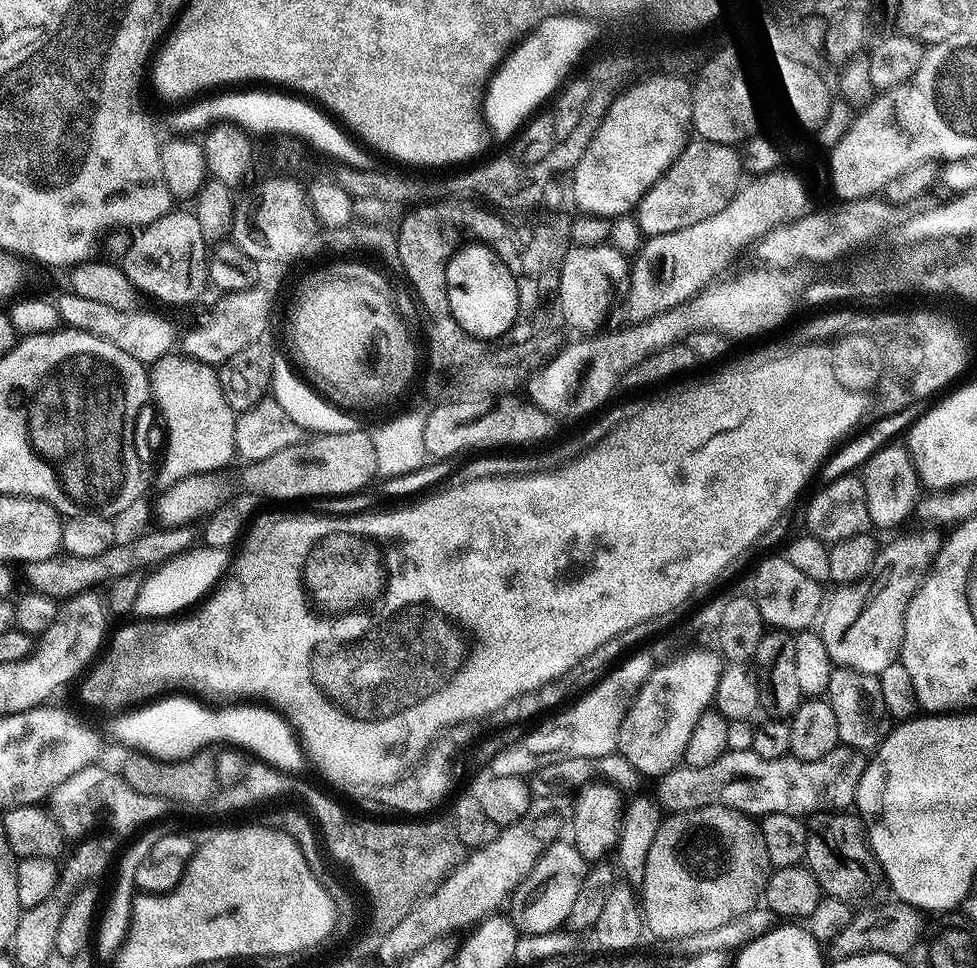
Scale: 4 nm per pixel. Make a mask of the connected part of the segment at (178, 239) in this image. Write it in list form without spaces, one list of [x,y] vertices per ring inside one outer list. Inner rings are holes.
[[[173,210],[167,212],[162,218],[158,218],[145,228],[139,229],[133,236],[136,237],[133,238],[132,245],[124,252],[122,267],[125,279],[135,291],[137,288],[142,295],[149,296],[150,299],[157,300],[160,304],[192,304],[203,294],[204,288],[209,287],[208,258],[210,248],[203,240],[195,211],[179,212],[179,210]]]

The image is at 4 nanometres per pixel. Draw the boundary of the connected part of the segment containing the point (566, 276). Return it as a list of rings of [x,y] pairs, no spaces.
[[[613,244],[569,247],[560,271],[559,305],[563,323],[577,328],[580,334],[595,333],[612,300],[612,287],[619,280],[627,281],[629,271],[629,257]]]

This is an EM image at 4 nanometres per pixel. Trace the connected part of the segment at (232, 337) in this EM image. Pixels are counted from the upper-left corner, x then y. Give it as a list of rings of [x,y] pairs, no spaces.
[[[260,260],[256,263],[256,281],[242,291],[223,293],[220,299],[194,326],[181,337],[183,355],[212,367],[219,367],[244,350],[246,346],[261,343],[270,322],[270,304],[280,282],[281,263]]]

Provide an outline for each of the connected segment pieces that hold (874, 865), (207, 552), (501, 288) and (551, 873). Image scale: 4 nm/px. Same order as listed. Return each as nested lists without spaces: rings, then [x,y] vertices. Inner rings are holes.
[[[848,810],[813,812],[807,817],[806,867],[812,871],[824,896],[833,896],[853,906],[863,905],[882,888],[880,863],[868,846],[864,825],[859,815]],[[861,903],[861,904],[860,904]],[[860,904],[860,905],[859,905]]]
[[[198,546],[167,563],[159,565],[143,579],[132,612],[139,619],[169,619],[197,605],[227,575],[231,565],[229,553],[222,548]]]
[[[468,242],[456,249],[448,259],[444,271],[444,281],[448,285],[448,311],[461,333],[466,331],[472,336],[505,335],[513,321],[513,313],[518,310],[518,290],[514,287],[513,273],[505,269],[504,263],[496,257],[494,250],[476,242]]]
[[[564,838],[555,842],[538,858],[534,870],[517,886],[510,897],[510,915],[517,932],[526,936],[537,936],[554,932],[565,927],[564,924],[574,913],[575,899],[582,889],[582,882],[590,864],[578,854],[576,845]]]

